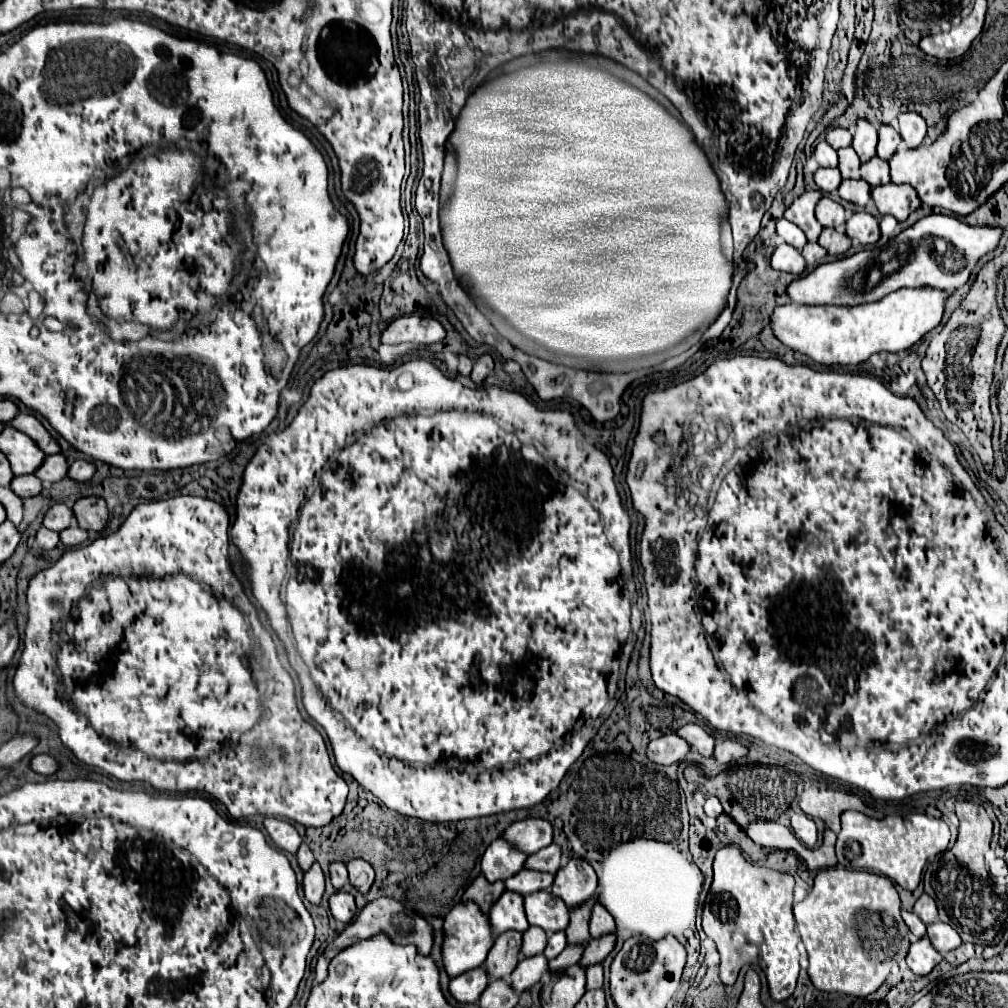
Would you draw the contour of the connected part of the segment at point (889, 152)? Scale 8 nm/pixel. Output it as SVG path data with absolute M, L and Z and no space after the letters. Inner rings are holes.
M881 125L879 127L879 145L877 145L877 157L883 157L885 161L889 161L893 157L893 153L897 151L901 143L899 133L889 127L889 125Z

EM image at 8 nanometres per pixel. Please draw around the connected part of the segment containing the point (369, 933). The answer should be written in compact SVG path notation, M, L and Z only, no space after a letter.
M379 897L379 899L371 901L371 903L367 903L367 905L363 907L363 911L355 917L355 921L351 921L351 923L345 927L345 931L331 943L331 945L337 945L337 947L335 947L335 949L329 949L325 955L319 957L319 961L317 961L317 981L319 981L319 983L325 981L329 957L333 957L341 947L349 947L349 945L353 945L355 941L369 939L369 937L373 937L373 935L377 935L377 933L387 933L389 939L391 939L393 943L399 943L399 945L409 945L409 943L411 943L411 945L415 945L417 951L423 953L423 955L429 955L431 945L433 945L433 931L431 931L431 925L429 925L423 917L419 917L419 915L413 913L413 911L407 911L401 901L387 899L387 897Z

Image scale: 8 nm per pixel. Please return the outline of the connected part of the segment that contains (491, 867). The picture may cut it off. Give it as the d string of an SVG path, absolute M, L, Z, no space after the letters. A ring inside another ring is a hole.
M499 837L487 847L487 851L481 859L481 873L491 883L505 881L523 869L525 859L527 859L525 853L519 853L517 849L509 847L507 841L503 841Z

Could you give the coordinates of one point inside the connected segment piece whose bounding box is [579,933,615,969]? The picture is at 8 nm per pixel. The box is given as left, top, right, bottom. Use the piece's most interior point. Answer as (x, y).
(597, 949)

